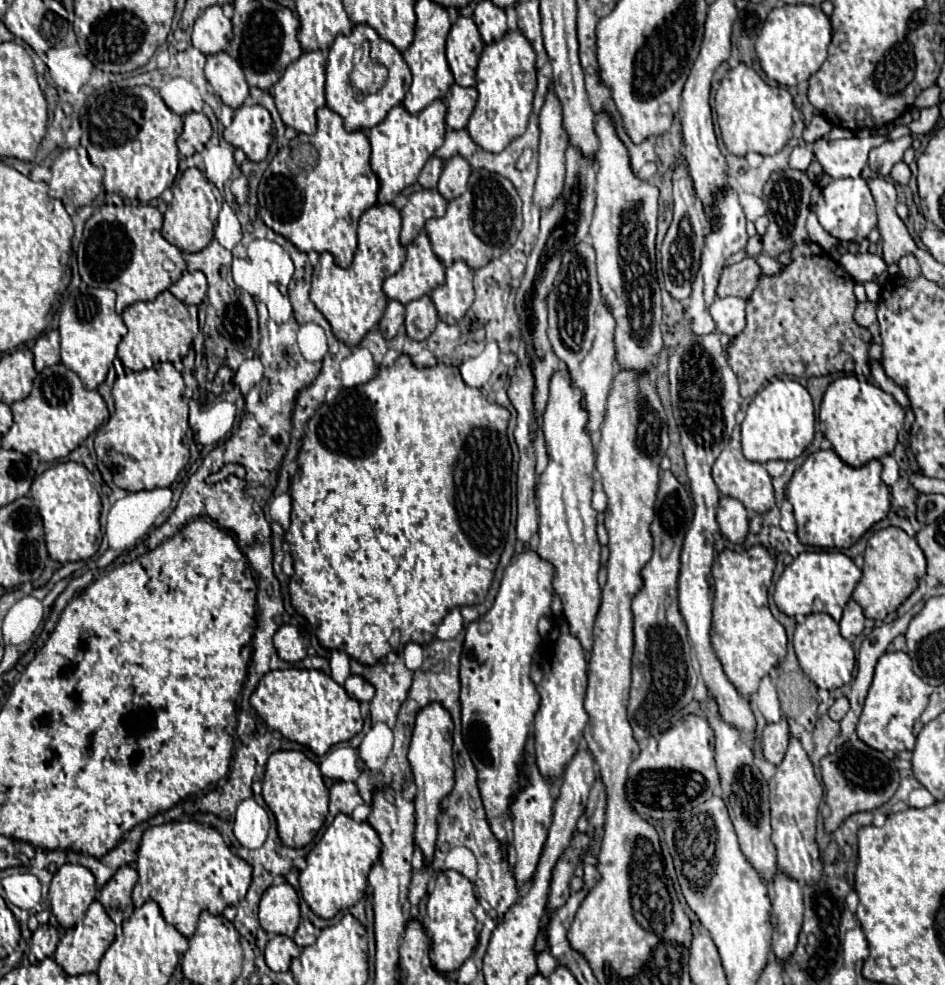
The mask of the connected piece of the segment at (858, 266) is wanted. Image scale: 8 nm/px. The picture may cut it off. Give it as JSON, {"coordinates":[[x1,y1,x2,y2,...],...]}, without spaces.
{"coordinates":[[864,252,864,254,842,254,840,258,840,266,854,278,860,282,872,282,876,280,884,270,886,264,880,256]]}

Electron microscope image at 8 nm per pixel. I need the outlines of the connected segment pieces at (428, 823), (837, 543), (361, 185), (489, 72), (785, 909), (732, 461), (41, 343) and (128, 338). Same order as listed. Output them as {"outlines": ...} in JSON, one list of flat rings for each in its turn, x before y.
{"outlines":[[[428,704,422,708,416,716,416,726,414,726,414,736,408,752,408,760,412,766,414,782,418,786,416,794,416,832,414,832,414,844,420,848,424,856,424,864,430,864,436,848,436,832,438,824,436,818,440,814,440,804,442,800,452,792,454,788,454,762,452,762,452,718,450,714,440,706,440,704]],[[834,450,810,454,786,488,788,500,794,506,798,540,820,548,850,548,872,524,886,518,890,510,890,492,880,474,880,460,870,460,860,468,852,468,842,462]],[[324,106,318,110,316,134,298,134,270,162,258,186,258,212,268,228,290,240,300,252,330,252,340,268,348,268,356,252,358,220,372,204,376,204,378,188,378,178,370,168,370,142,366,134,346,132,342,116]],[[512,30,500,42,488,44,484,48,476,70,476,82,478,82,476,90,480,96,466,128,470,138,482,150,498,154,512,140,524,134,532,112,532,98,536,92,534,64,536,64,536,54,520,30]],[[782,872,776,874,772,886,772,948,778,960,788,962,788,956,792,956,796,950,798,934,802,928,802,886]],[[732,440,722,450,722,454,716,458,714,468,712,468,712,476,714,476,714,482,718,484,718,490,720,490,722,496,730,496,730,498,740,500,744,504,744,508,748,508,748,510,752,510,756,514,764,514,776,504,770,474,766,472,766,468,762,464,750,462,750,460,744,458,738,440]],[[50,330,46,334,42,334,34,347,32,348,34,355,34,367,38,372,46,366,58,364,60,362,60,336,56,330]],[[168,290,152,302,136,302,128,306,122,312,122,318,128,326,128,334,118,344,116,358,122,360,124,368,128,371,146,370,158,362,180,362,188,354,195,334,200,331,198,307,184,306,184,302,180,302]]]}

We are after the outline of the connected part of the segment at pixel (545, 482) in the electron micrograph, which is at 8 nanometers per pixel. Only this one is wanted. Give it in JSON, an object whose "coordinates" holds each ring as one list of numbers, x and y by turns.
{"coordinates":[[560,368,550,380,550,396,542,416,542,432,548,448,548,466,538,480,540,540,538,554,556,568,554,592,560,596,572,634,582,642,586,652,594,644,594,620,600,608,602,590,598,586,600,542,596,536,596,510,592,508,596,454,592,438,586,432,588,412,582,406,582,392,572,384,570,374]]}

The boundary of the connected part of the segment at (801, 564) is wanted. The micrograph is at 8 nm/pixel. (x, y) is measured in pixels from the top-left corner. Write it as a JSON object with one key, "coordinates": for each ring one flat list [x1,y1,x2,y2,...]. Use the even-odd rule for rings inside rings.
{"coordinates":[[802,552,786,566,774,592,776,606,794,618,802,618,814,612,826,612,840,622,842,608,852,598,852,592,860,580,860,568,842,552]]}

